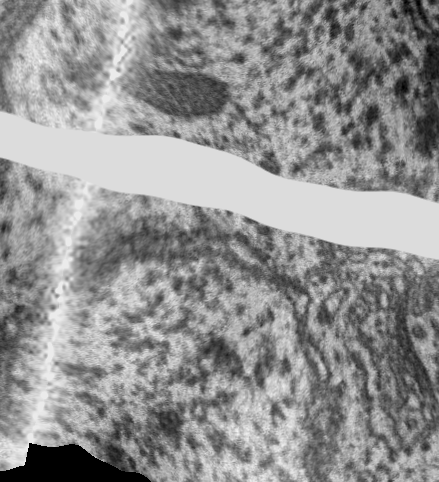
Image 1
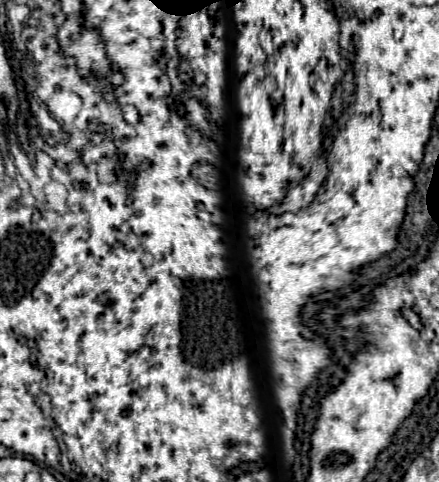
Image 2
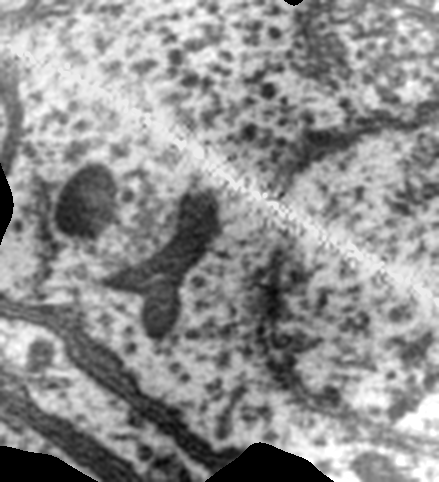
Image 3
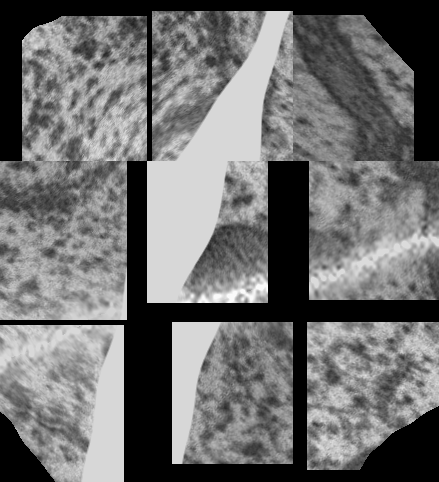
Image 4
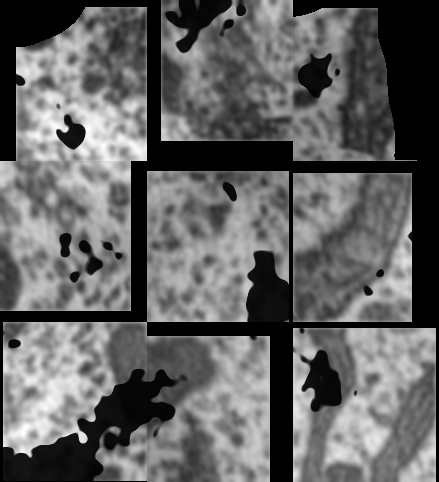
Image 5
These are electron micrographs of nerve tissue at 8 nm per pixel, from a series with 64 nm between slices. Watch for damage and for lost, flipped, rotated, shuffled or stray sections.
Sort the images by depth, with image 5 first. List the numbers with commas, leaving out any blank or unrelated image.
5, 2, 4, 1, 3

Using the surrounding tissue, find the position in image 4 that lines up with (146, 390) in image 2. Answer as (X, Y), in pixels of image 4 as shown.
(271, 402)

